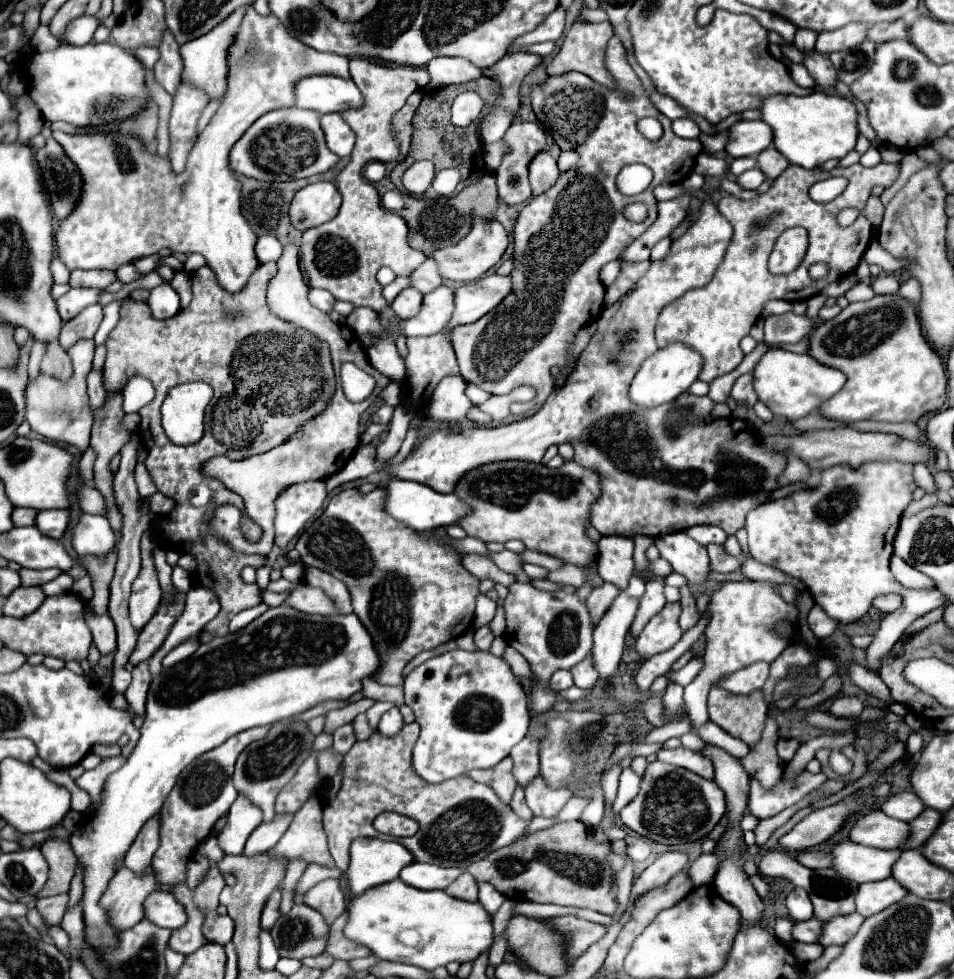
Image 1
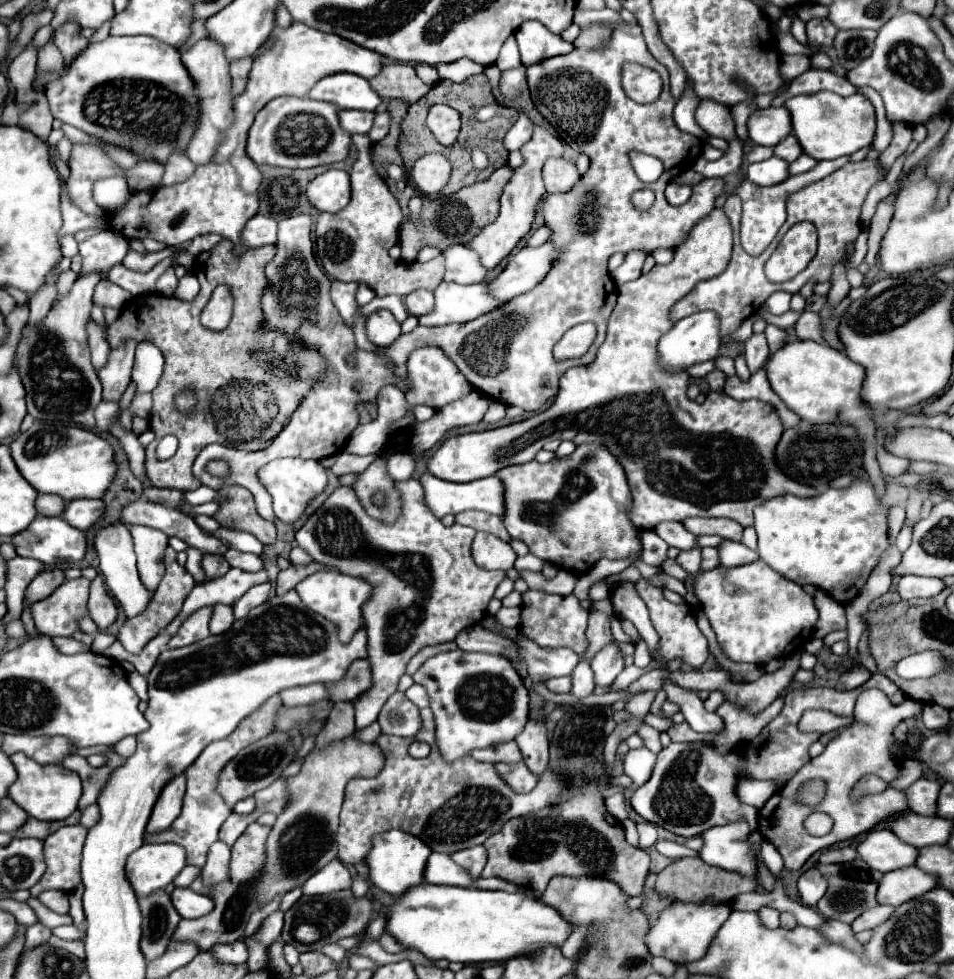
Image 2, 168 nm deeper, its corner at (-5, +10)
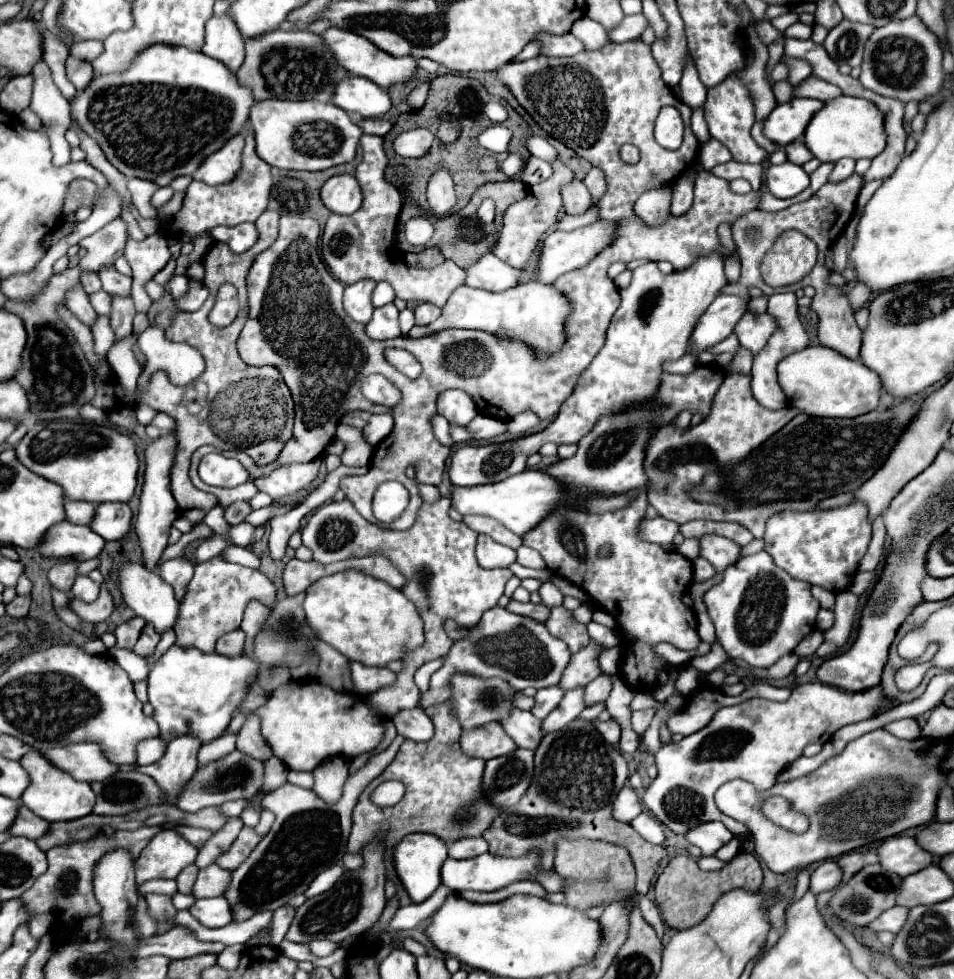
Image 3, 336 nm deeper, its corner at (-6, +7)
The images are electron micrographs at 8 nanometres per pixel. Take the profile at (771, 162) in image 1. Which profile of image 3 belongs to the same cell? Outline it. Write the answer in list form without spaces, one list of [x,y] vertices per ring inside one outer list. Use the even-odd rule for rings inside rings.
[[[796,139],[794,143],[786,145],[784,151],[786,151],[786,155],[788,155],[788,161],[794,163],[794,165],[804,165],[806,161],[814,159],[814,155],[810,153],[810,149],[804,145],[804,139]]]

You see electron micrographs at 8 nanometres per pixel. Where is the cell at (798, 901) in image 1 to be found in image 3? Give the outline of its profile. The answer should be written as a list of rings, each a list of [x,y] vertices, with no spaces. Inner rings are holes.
[[[824,861],[812,873],[810,889],[814,891],[814,895],[818,895],[822,891],[834,889],[840,881],[842,881],[842,869],[840,869],[840,865],[836,861]]]

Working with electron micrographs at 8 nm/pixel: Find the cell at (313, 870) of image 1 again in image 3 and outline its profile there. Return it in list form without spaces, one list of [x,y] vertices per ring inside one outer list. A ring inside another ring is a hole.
[[[280,907],[280,909],[274,911],[274,919],[272,919],[272,941],[270,941],[272,947],[278,947],[280,945],[280,941],[284,939],[286,931],[288,931],[288,927],[292,923],[292,919],[294,919],[294,909],[290,909],[290,907]]]

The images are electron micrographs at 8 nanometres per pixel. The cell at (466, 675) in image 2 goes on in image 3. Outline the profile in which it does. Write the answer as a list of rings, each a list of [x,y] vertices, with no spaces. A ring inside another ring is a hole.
[[[454,675],[452,677],[452,701],[454,701],[454,711],[456,717],[462,725],[462,729],[472,729],[480,727],[488,721],[500,721],[508,717],[508,713],[514,709],[512,707],[512,695],[514,689],[502,681],[502,679],[480,679],[472,675]]]

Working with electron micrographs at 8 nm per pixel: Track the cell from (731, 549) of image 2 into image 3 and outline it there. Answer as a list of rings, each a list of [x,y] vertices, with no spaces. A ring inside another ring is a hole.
[[[700,535],[700,555],[708,559],[718,573],[722,573],[728,565],[740,559],[740,547],[726,537],[720,535]]]

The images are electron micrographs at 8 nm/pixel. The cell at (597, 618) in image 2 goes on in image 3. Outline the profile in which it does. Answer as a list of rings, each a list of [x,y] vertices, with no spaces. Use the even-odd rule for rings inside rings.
[[[590,641],[590,645],[586,649],[582,649],[580,653],[574,653],[570,657],[568,669],[564,669],[564,677],[558,683],[560,689],[568,691],[568,689],[576,689],[576,687],[586,687],[590,681],[594,681],[602,673],[600,665],[598,665],[600,649],[604,649],[604,647]]]

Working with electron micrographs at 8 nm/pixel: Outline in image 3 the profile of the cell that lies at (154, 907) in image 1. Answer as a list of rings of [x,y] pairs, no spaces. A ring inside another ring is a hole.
[[[210,897],[210,899],[198,899],[190,913],[206,927],[224,927],[234,921],[232,909],[224,897]]]

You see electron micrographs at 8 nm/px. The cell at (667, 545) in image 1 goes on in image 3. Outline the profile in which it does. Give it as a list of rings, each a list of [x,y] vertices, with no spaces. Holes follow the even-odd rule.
[[[644,517],[640,521],[640,529],[638,529],[638,535],[642,541],[648,541],[648,543],[656,543],[656,545],[672,545],[672,539],[674,535],[678,533],[680,525],[674,523],[674,521],[666,521],[664,517]]]

